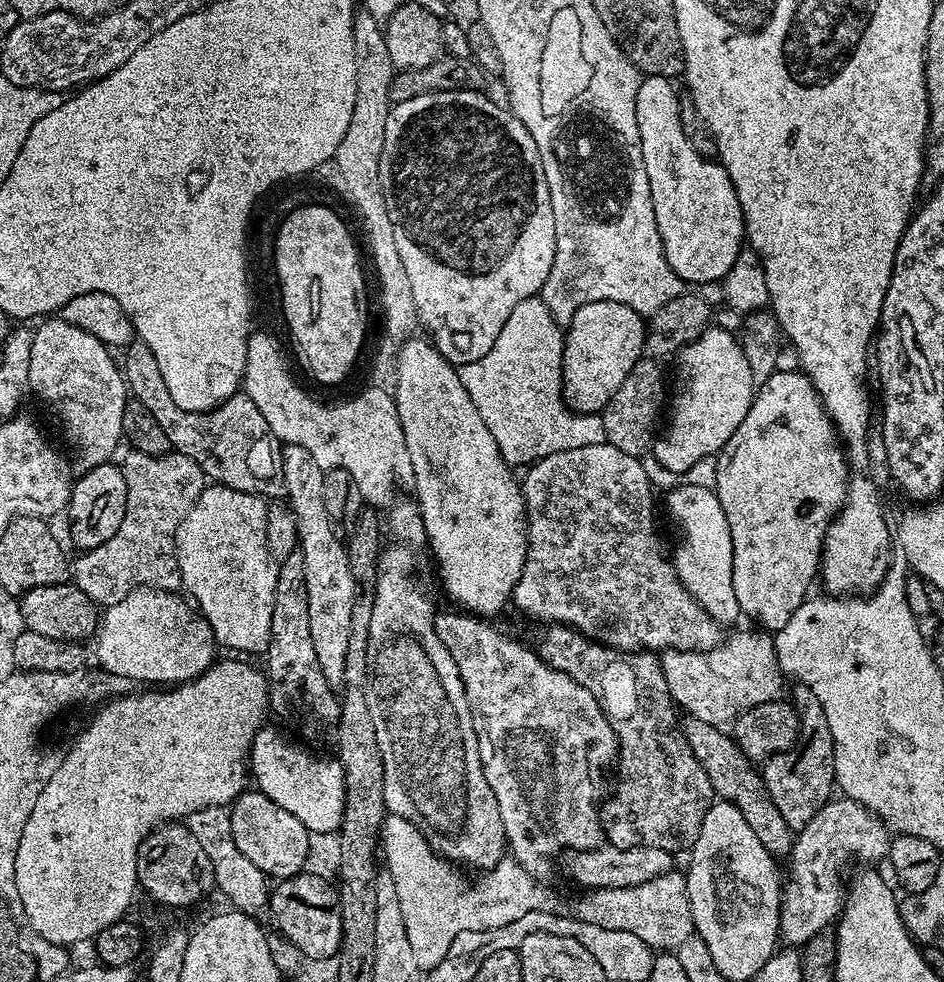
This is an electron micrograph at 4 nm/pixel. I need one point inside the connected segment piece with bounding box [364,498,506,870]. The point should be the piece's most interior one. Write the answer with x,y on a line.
433,778

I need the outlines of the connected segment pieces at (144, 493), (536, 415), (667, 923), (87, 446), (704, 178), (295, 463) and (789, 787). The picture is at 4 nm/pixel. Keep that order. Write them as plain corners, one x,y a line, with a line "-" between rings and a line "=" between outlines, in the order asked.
135,450
125,451
122,467
126,478
126,514
122,518
122,526
118,526
118,534
102,542
102,546
89,548
79,553
77,560
70,564
71,579
98,606
107,606
114,602
122,602
126,594
136,588
167,588
176,590
181,587
180,571
176,561
176,531
186,518
190,506
202,494
206,486
204,471
186,454
169,450
163,456
151,456
=
539,295
518,302
498,334
498,342
478,362
459,365
462,386
482,414
486,430
494,434
502,458
510,466
531,466
562,450
605,443
604,421
599,415
574,412
564,400
562,358
565,329
550,314
=
673,870
654,878
650,882
642,882
642,886
626,886
625,888
594,888
583,893
584,901
570,908
571,915
581,925
593,924
606,930
626,930
642,938
653,950
677,950
694,934
690,902
688,901
688,878
683,871
=
48,318
41,324
44,325
40,329
37,327
32,333
28,386
31,395
36,395
60,419
69,442
76,447
77,469
89,472
94,466
107,464
113,459
112,451
115,450
116,443
121,443
124,435
122,410
130,399
124,373
121,365
112,361
113,353
108,345
98,342
94,334
86,334
86,330
59,318
=
644,76
638,86
638,102
636,103
638,138
642,142
642,162
646,162
646,178
650,178
650,198
654,202
654,220
658,222
658,234
662,238
666,262
672,266
674,274
678,278
682,278
685,285
688,286
715,284
723,280
724,276
734,265
734,260
738,258
741,249
745,247
744,215
742,214
742,206
738,202
738,194
734,190
734,186
728,177
728,171
724,169
723,164
715,159
698,154
698,150
694,150
689,133
685,132
680,121
681,93
679,91
676,92
676,88
672,84
675,83
667,76
=
284,444
282,448
282,478
286,482
286,503
290,511
294,514
296,525
298,526
298,538
300,543
298,551
302,554
302,566
304,567
304,577
306,578
306,600
308,609
310,610
310,638
314,642
314,652
318,654
318,664
322,666
322,672
326,674
326,678
333,686
343,685
344,671
346,670
346,646
350,646
350,609
354,606
354,578
350,574
350,562
348,561
348,550
345,541
334,538
334,530
330,526
330,514
326,514
326,502
324,501
324,473
325,469
318,466
318,462
314,462
314,458
310,458
310,454
306,454
306,450
302,450
302,446
294,446
293,444
=
801,683
795,687
790,703
798,714
800,739
790,750
774,754
762,764
766,790
786,820
786,826
792,830
806,826
806,822
810,822
810,818
814,818
814,814
818,814
818,810
833,799
836,788
834,738
830,734
830,722
826,722
826,714
813,692

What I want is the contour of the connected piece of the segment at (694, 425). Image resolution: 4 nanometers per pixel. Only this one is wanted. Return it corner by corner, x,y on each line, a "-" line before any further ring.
708,327
697,340
681,348
674,360
676,393
673,396
671,393
666,423
650,449
650,456
668,472
682,474
694,462
707,455
717,455
726,446
730,434
742,426
742,418
746,418
752,405
754,381
750,362
739,339
716,327

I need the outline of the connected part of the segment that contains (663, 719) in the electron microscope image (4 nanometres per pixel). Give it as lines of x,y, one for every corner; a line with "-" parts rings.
553,624
545,629
540,636
540,648
538,647
540,659
578,682
578,686
586,686
586,690
594,694
620,743
618,759
614,765
614,772
620,775
620,781
617,782
616,789
614,784
610,795
599,807
605,841
619,848
658,846
658,850
673,854
679,854
683,848
684,851
691,849
702,830
706,814
712,808
714,793
710,779
698,764
694,751
678,727
678,708
668,689
660,656
647,650
619,652
617,648
607,648
597,640
589,640
575,628
566,628
562,624

